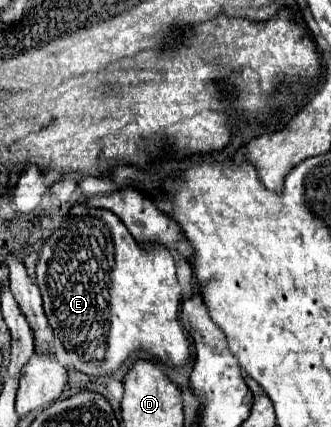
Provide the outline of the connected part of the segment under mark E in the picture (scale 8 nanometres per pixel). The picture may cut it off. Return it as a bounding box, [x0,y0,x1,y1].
[37,209,191,377]

